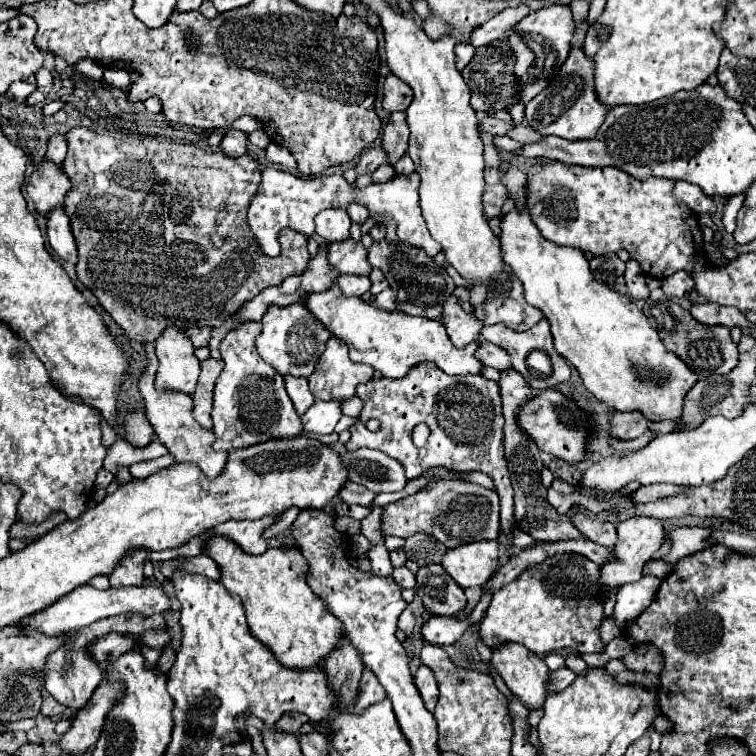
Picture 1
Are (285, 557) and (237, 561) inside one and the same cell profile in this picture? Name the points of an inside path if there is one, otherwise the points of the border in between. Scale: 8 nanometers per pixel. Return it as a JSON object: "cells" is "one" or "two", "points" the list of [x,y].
{"cells":"one","points":[[277,565]]}

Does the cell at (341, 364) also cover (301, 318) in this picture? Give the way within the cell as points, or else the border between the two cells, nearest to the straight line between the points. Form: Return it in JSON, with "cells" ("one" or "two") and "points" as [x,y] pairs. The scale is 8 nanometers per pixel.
{"cells":"two","points":[[308,378],[314,373],[315,365],[317,365],[317,363],[319,362],[319,357],[323,354],[323,351],[326,349],[327,341],[332,336]]}

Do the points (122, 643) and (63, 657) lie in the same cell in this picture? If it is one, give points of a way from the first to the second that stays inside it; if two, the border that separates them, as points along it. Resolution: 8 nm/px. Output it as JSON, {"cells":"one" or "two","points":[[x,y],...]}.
{"cells":"two","points":[[104,667],[101,667],[89,655],[89,643],[95,642],[96,638],[104,637],[104,634],[114,632],[126,634]]}

